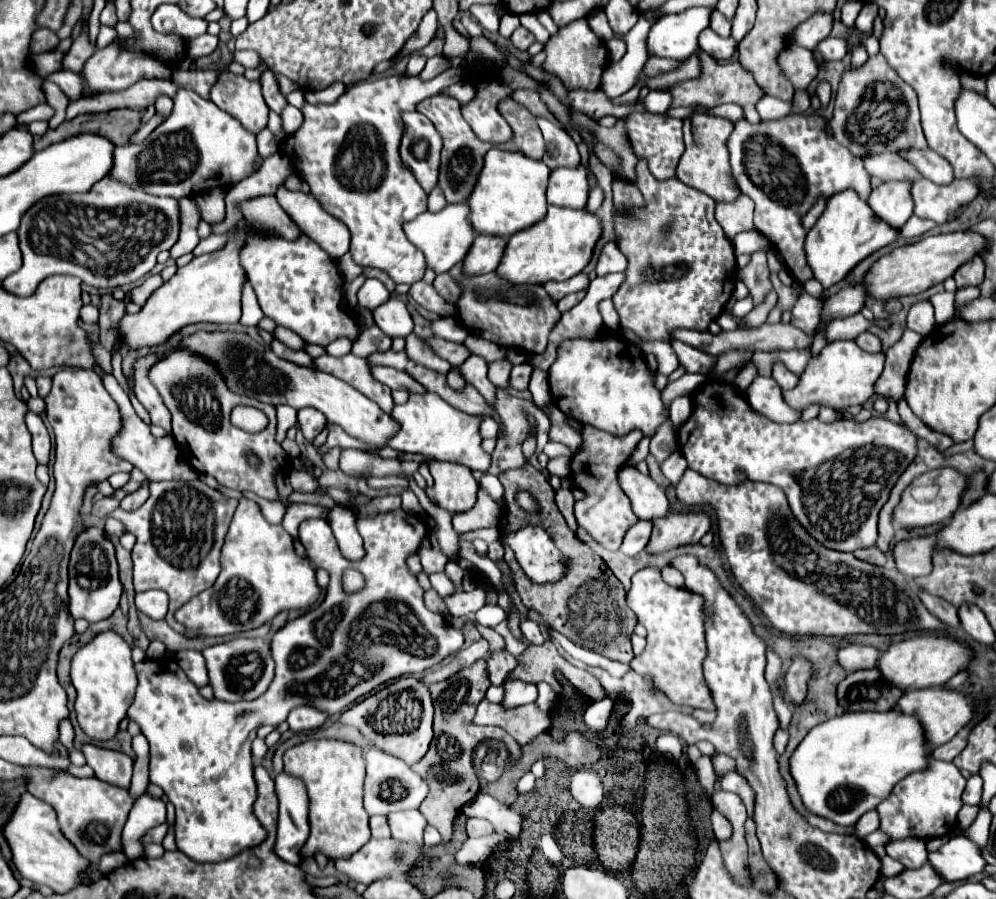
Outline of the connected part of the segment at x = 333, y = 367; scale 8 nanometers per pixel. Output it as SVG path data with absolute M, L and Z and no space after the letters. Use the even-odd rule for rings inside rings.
M347 353L343 357L323 355L323 357L315 359L315 365L319 371L341 377L355 389L361 389L361 393L365 393L371 401L375 401L385 413L391 413L391 409L393 409L391 389L383 383L377 383L377 379L371 373L371 367L367 365L367 359L357 357L353 353Z

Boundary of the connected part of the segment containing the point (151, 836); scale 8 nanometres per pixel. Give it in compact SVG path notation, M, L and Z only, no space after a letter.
M161 823L161 825L153 827L153 829L149 829L149 833L145 833L145 837L141 837L141 843L149 843L149 841L161 843L165 833L167 833L167 823Z

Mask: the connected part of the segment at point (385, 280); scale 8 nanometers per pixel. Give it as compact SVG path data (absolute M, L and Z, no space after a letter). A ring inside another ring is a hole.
M363 269L363 275L365 275L365 277L375 277L375 279L379 279L391 293L395 291L395 283L391 281L391 277L389 277L385 271L381 271L381 269Z

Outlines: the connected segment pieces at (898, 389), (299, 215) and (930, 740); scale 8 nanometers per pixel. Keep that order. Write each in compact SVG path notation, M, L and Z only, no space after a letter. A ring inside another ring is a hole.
M905 329L903 337L891 349L887 349L885 369L875 383L875 393L877 395L893 399L895 403L899 403L903 399L903 389L905 389L905 381L907 381L909 363L911 363L913 353L919 347L921 339L923 339L921 335Z
M279 187L275 197L281 201L285 213L301 225L303 233L321 245L321 249L325 249L333 259L339 259L349 251L349 229L345 229L345 225L341 225L341 221L333 215L325 213L311 193L287 191L285 187Z
M941 687L935 689L911 689L907 691L899 701L897 709L909 715L917 715L921 721L921 727L925 729L925 745L929 751L937 749L939 745L951 741L961 727L965 727L973 719L973 701L957 691L947 691Z

